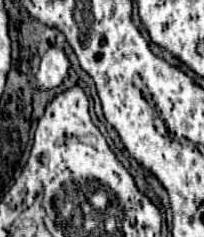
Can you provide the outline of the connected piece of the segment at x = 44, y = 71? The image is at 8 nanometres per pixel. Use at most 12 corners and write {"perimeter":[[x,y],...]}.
{"perimeter":[[50,46],[36,74],[40,90],[56,88],[70,68],[68,54]]}

